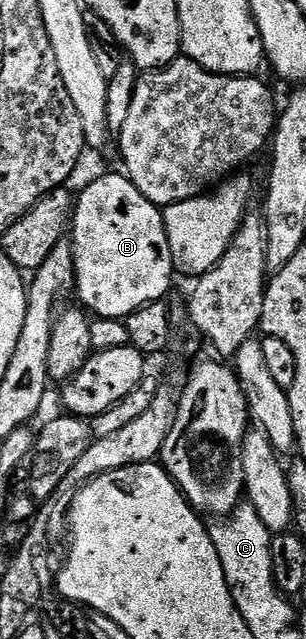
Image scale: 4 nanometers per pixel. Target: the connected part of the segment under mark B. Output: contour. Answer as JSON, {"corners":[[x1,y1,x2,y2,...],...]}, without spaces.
{"corners":[[124,174,105,175,95,180,82,195,76,196,75,210,71,216,71,242,77,274,75,295,81,298,80,306,86,312,103,319,123,321,141,307,166,298,175,268,171,245,167,241,165,216,162,208,143,197,143,193,139,193,139,189]]}

